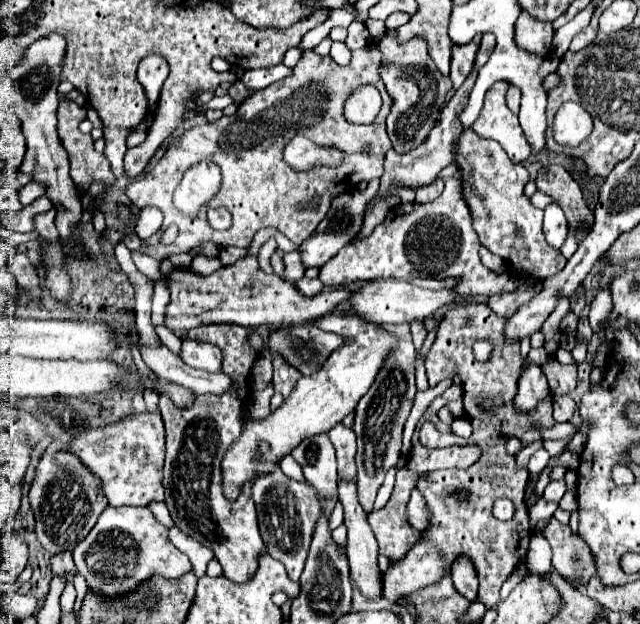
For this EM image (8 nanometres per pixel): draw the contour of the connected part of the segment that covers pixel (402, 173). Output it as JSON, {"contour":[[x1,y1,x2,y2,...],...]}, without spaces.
{"contour":[[492,33,483,34,480,43,480,51,478,51,478,55,476,55,476,71,462,83,460,89,456,89,456,93,452,95,452,99,450,99,450,101,446,103,446,107,442,109,442,117,440,117,440,121,438,121,438,125,430,131,428,139,426,139,420,147,416,147,416,149,412,149,412,151,408,151,408,153,396,153,394,149,388,149,388,151,386,151,386,157,384,157,384,181,380,183,380,193,382,193,384,201,388,203,388,207,400,203,396,195,390,195,390,193,388,193,388,187,390,187,390,185,406,185,406,187,414,187,414,189,416,189,416,187,422,187,422,185,430,185,430,183,436,179,436,175,438,175,446,165,452,163,452,139,456,139,456,135,460,135,460,131,462,131,462,125,460,125,460,121,458,121,458,115,460,115,462,109,466,107,470,89,474,87,474,81,476,81,476,75,478,75,478,69,488,61,488,57,490,57,494,45,496,45,494,35,492,35]]}

